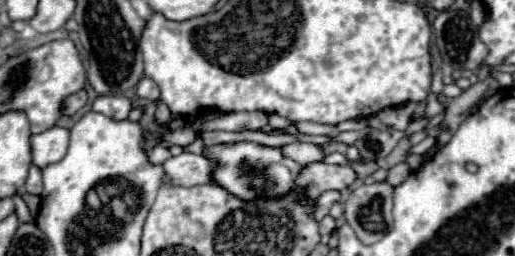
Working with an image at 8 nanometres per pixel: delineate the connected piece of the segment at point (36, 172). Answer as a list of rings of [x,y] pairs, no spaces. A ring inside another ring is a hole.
[[[31,166],[29,168],[29,178],[25,182],[25,192],[39,196],[41,190],[43,190],[43,174],[41,174],[41,168]]]

